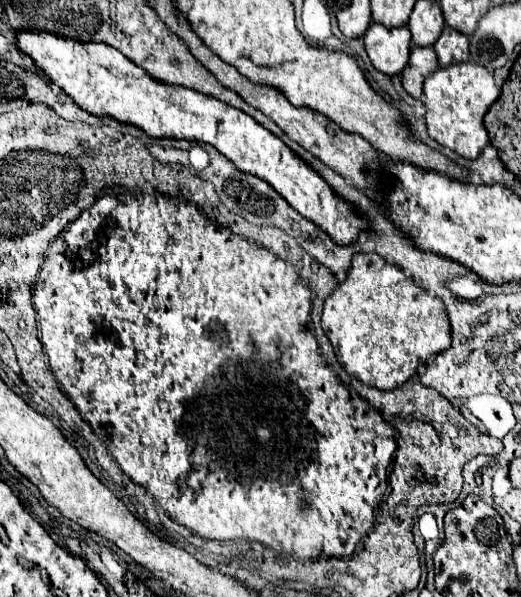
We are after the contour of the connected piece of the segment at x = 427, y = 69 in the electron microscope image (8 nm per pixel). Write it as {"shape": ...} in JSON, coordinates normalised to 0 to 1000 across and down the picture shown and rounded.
{"shape":[[[798,79],[787,82],[787,102],[772,116],[772,142],[775,149],[795,162],[806,166],[810,159],[810,139],[818,126],[833,122],[841,116],[841,95],[829,79]]]}

